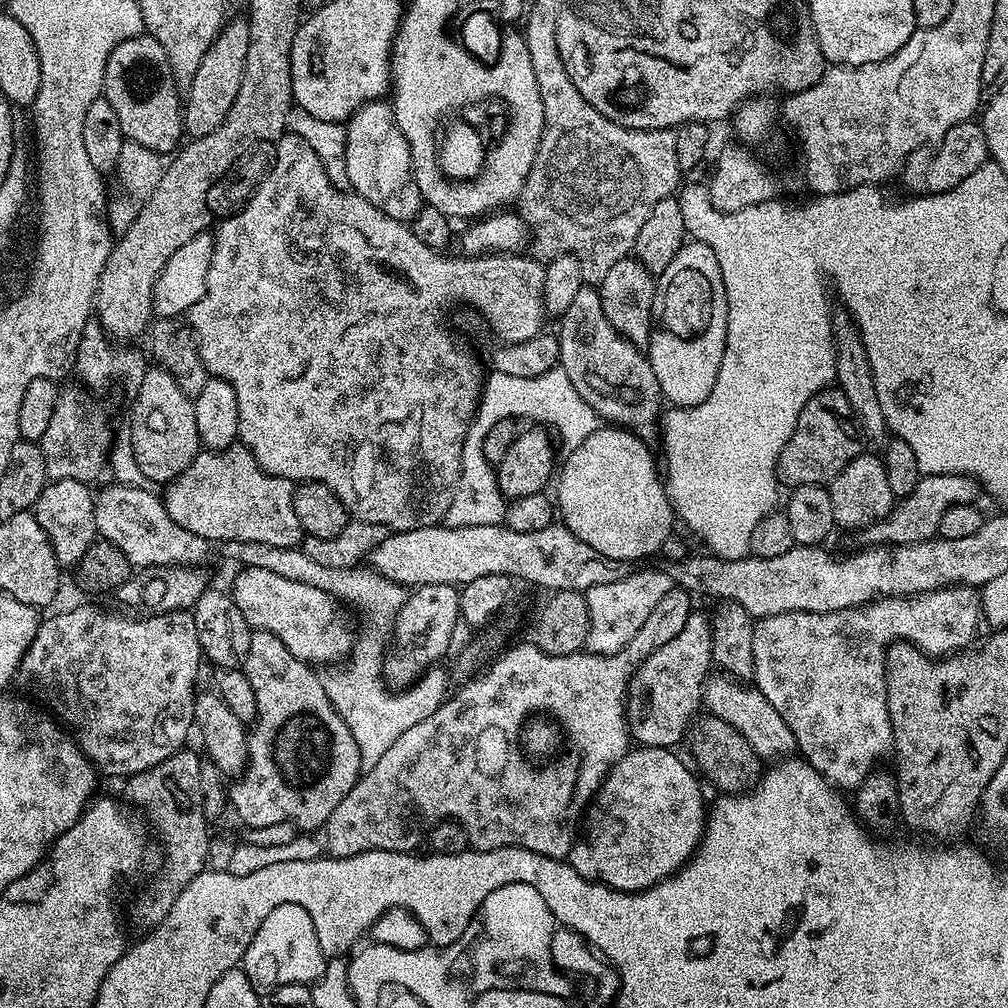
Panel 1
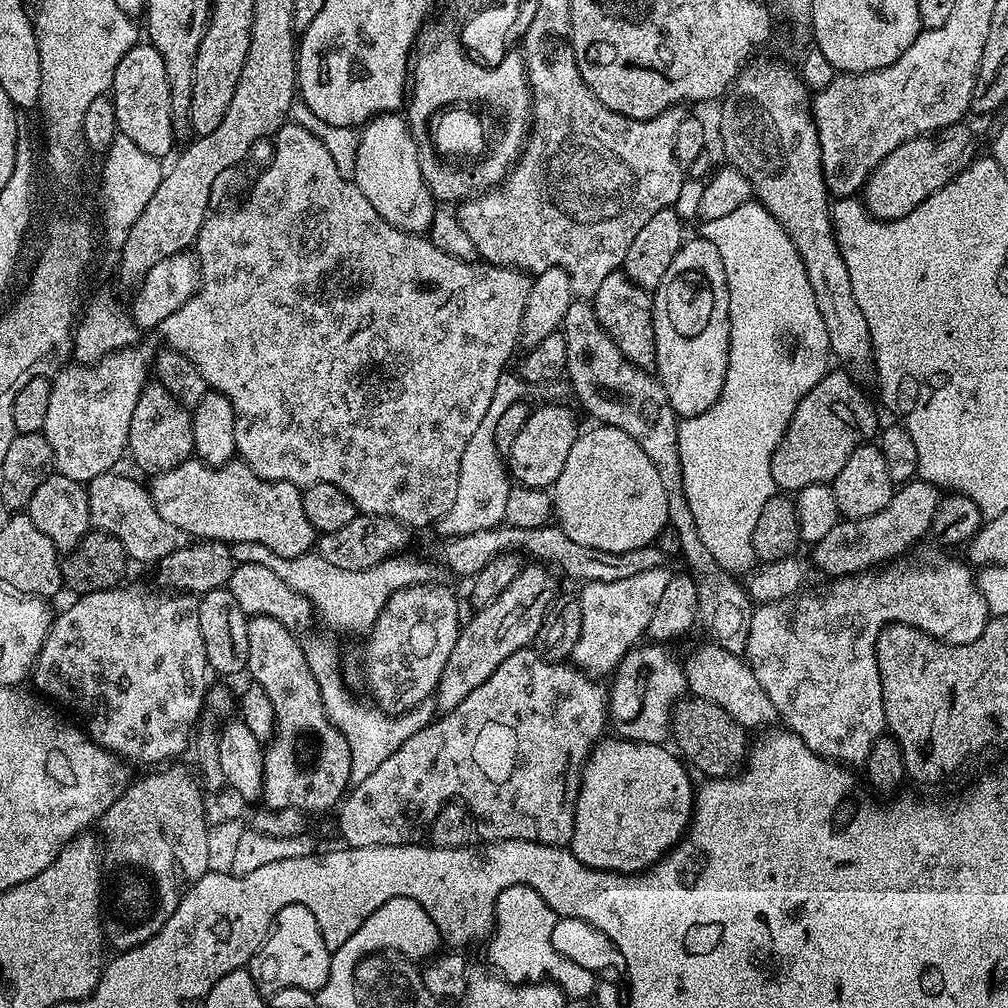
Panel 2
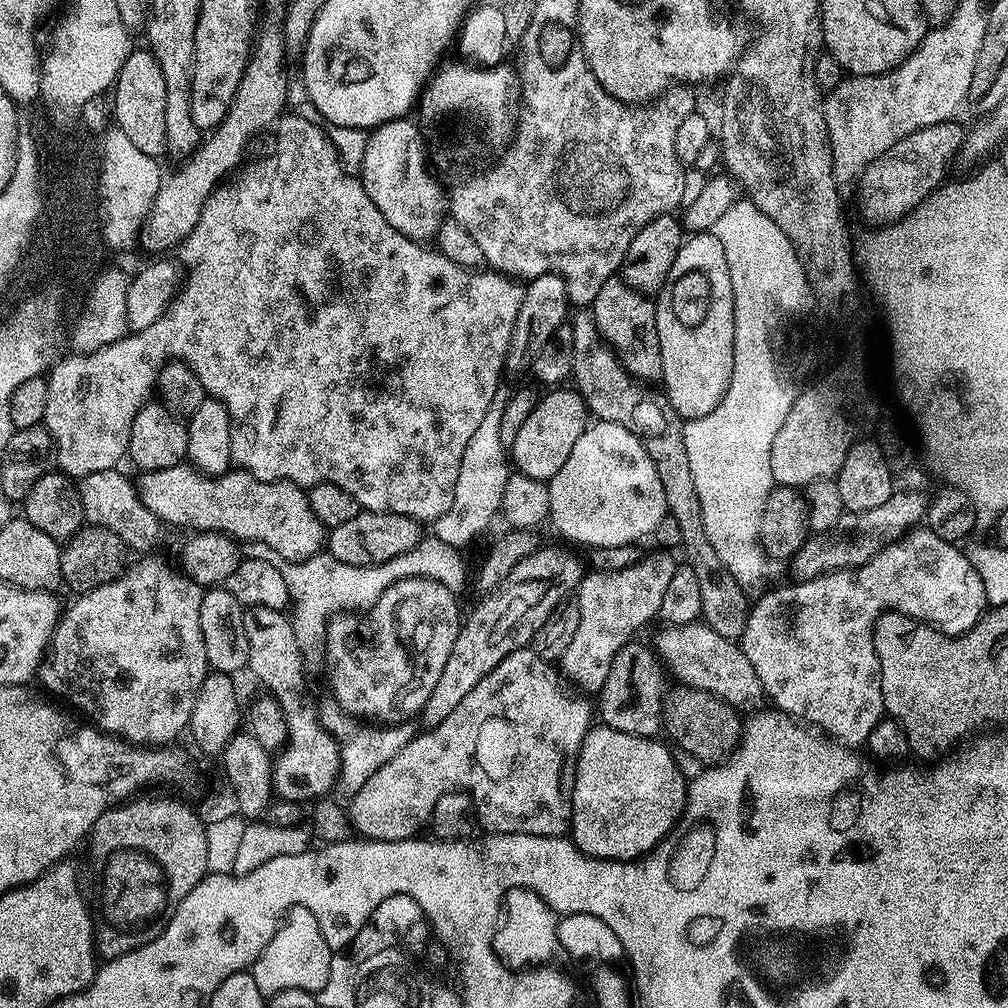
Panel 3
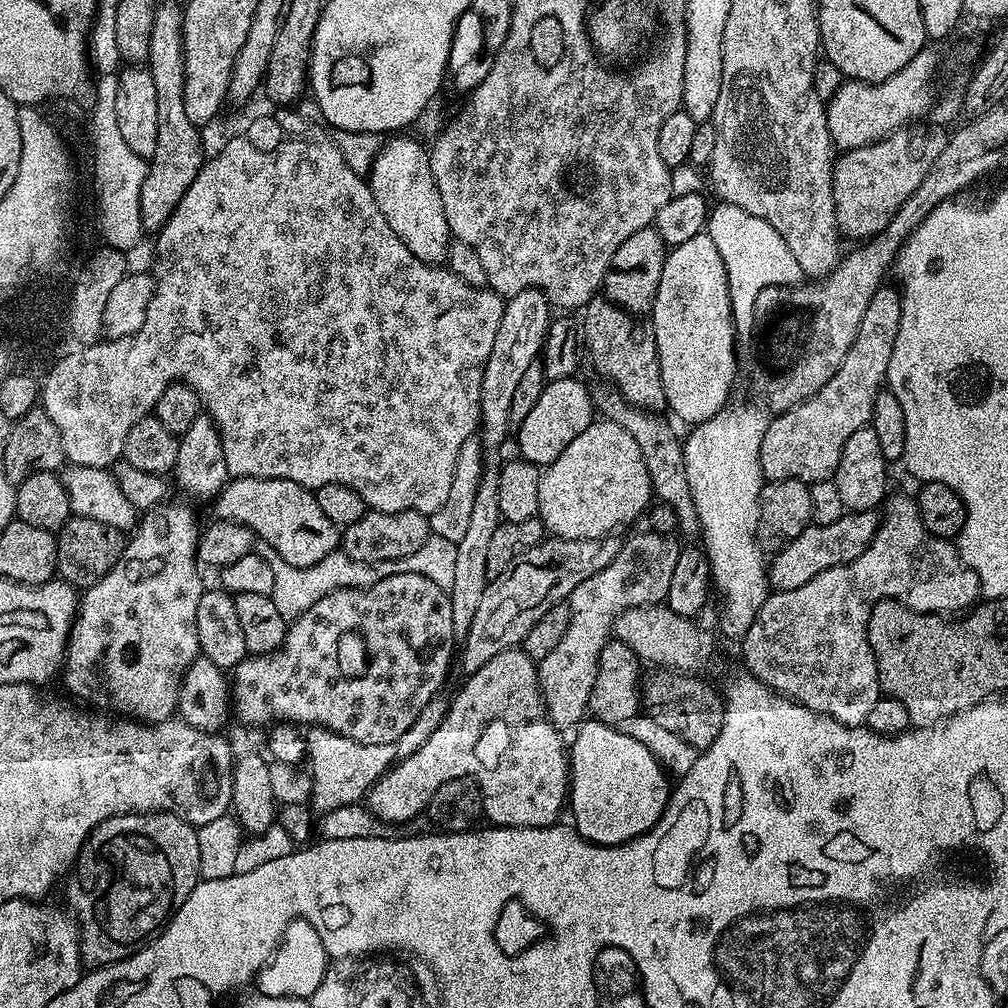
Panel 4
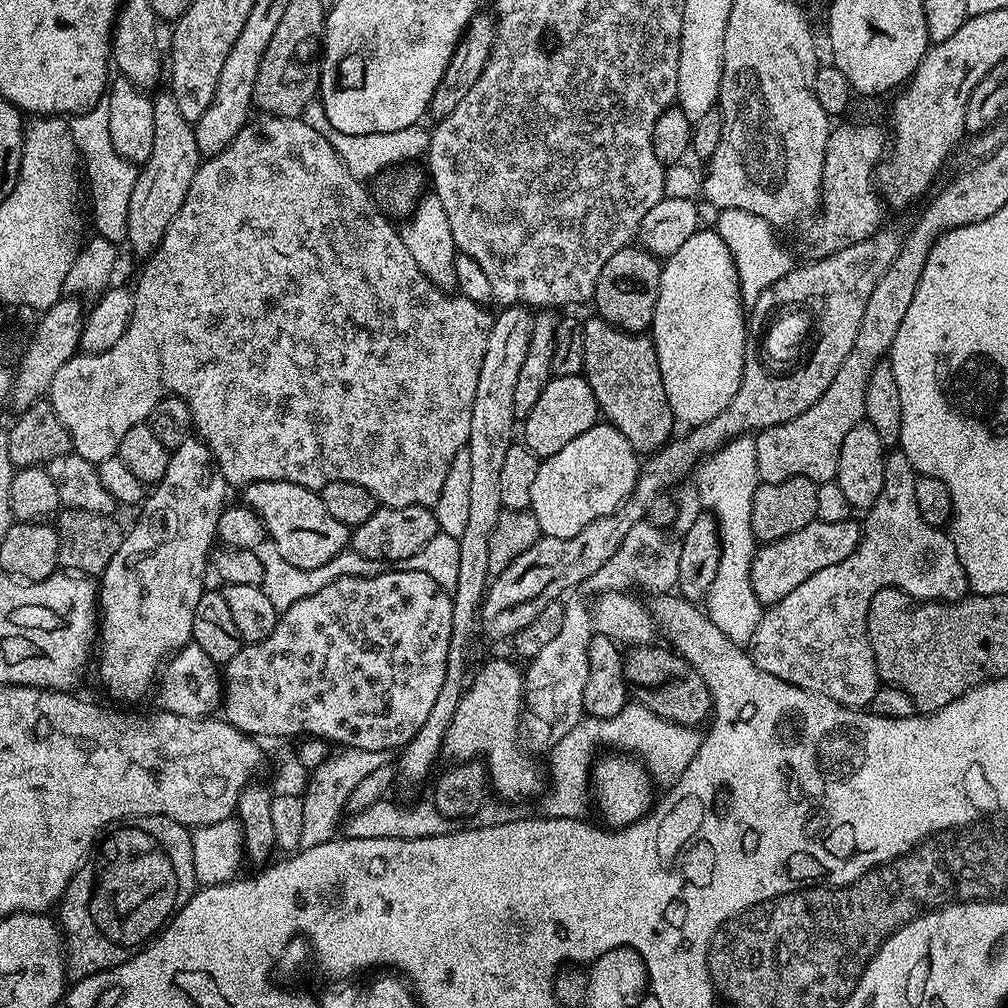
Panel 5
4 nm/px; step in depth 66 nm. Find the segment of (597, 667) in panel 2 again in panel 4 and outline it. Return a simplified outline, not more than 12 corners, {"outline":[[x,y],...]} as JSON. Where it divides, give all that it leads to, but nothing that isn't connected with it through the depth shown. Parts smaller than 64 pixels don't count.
{"outline":[[643,531],[567,598],[536,665],[547,719],[585,719],[590,662],[628,608],[660,604],[681,545]]}

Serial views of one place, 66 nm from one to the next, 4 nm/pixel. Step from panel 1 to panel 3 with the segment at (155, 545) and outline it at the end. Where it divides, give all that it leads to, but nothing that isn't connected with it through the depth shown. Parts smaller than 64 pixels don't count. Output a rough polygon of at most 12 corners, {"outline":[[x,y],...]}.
{"outline":[[120,470],[79,477],[84,519],[145,553],[161,521]]}

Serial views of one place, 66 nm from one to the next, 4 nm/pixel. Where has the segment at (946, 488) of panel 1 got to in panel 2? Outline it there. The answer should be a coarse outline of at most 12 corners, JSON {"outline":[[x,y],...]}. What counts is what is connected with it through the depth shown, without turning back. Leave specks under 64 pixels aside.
{"outline":[[899,485],[870,518],[841,519],[813,566],[852,578],[931,533],[941,489]]}

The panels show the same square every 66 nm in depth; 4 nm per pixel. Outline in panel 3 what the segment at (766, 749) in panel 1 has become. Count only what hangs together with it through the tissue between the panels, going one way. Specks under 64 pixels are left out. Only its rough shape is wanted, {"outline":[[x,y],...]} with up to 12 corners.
{"outline":[[669,624],[654,652],[683,687],[737,710],[764,696],[737,641]]}

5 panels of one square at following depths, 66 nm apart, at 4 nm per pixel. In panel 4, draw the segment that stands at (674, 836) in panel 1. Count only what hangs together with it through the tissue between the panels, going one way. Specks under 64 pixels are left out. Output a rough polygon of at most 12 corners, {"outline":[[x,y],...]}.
{"outline":[[585,719],[570,742],[576,833],[650,831],[669,777],[638,738]]}

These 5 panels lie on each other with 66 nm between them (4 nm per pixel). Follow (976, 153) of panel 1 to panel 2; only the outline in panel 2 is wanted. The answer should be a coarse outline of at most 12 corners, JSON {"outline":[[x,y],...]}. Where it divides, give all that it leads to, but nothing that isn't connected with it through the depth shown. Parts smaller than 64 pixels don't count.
{"outline":[[961,122],[907,140],[868,175],[864,207],[897,220],[968,167]]}

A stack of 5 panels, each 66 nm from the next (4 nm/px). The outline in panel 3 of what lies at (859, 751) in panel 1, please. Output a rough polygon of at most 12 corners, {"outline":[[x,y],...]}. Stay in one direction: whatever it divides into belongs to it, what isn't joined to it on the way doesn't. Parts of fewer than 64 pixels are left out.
{"outline":[[917,526],[757,595],[738,641],[779,711],[845,746],[885,715],[882,612],[947,636],[989,607]]}

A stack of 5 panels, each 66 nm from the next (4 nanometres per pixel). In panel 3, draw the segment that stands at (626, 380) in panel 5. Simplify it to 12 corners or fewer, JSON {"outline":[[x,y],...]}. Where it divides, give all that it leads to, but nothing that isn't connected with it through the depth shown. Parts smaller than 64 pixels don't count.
{"outline":[[607,280],[596,335],[636,382],[662,377],[656,301]]}

